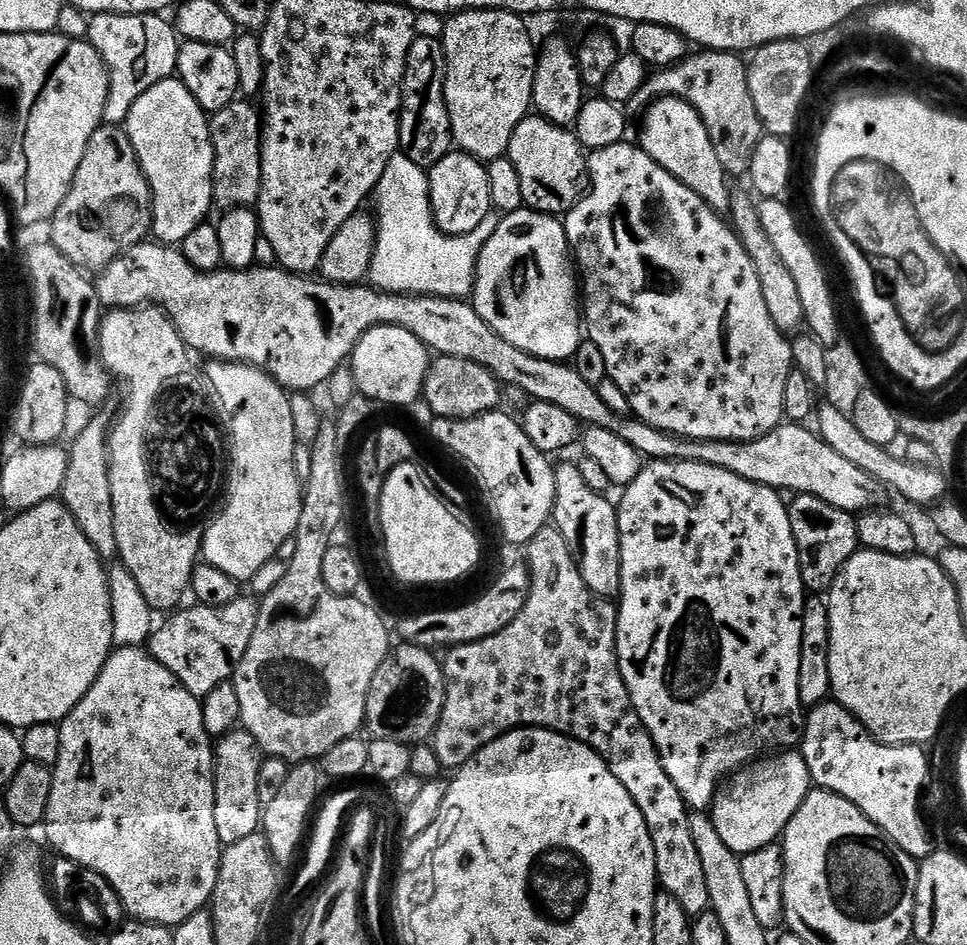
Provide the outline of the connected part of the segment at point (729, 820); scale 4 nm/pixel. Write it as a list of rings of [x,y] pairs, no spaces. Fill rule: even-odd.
[[[784,750],[757,759],[739,769],[717,791],[710,809],[714,830],[739,857],[762,850],[783,837],[786,826],[813,788],[812,775],[799,751]]]

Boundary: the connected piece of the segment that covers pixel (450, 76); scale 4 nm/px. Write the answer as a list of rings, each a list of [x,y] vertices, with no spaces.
[[[472,8],[468,12],[458,12],[447,17],[442,43],[444,45],[444,61],[446,71],[444,71],[444,97],[446,106],[450,114],[452,123],[452,139],[458,145],[459,151],[467,152],[476,160],[481,162],[491,162],[499,160],[507,153],[510,146],[510,138],[514,134],[516,127],[524,121],[524,117],[529,115],[532,108],[532,87],[534,86],[534,74],[536,73],[536,57],[538,55],[537,45],[532,45],[532,40],[528,37],[528,28],[524,25],[525,17],[515,12],[503,12],[501,8]]]

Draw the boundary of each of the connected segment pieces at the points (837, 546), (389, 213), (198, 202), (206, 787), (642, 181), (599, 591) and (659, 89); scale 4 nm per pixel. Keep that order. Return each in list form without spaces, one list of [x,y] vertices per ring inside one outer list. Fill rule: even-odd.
[[[797,495],[795,502],[788,506],[788,513],[790,514],[790,530],[794,530],[794,542],[798,546],[805,589],[812,594],[827,593],[836,583],[836,575],[858,550],[860,539],[856,529],[857,517],[846,510],[838,510],[838,506],[830,506],[830,502],[822,502],[822,498],[801,495]]]
[[[403,154],[390,158],[382,178],[374,193],[376,200],[376,249],[372,259],[370,284],[381,292],[396,292],[399,296],[441,296],[451,300],[462,300],[471,297],[472,283],[476,281],[476,263],[479,251],[471,252],[468,247],[474,241],[473,234],[447,236],[439,229],[432,213],[431,194],[426,189],[429,173],[410,162]]]
[[[169,78],[150,86],[130,110],[126,121],[126,131],[136,151],[140,168],[148,180],[152,192],[151,235],[159,243],[180,246],[188,235],[193,234],[200,224],[209,219],[208,211],[213,211],[212,171],[214,170],[214,146],[209,117],[190,90],[179,78]]]
[[[143,647],[116,648],[102,666],[94,686],[90,686],[82,702],[78,702],[78,706],[74,706],[70,715],[58,724],[62,746],[58,750],[58,762],[52,768],[50,802],[46,806],[42,831],[48,835],[49,842],[57,848],[57,853],[61,857],[104,876],[117,892],[125,913],[145,924],[175,926],[186,922],[186,918],[190,918],[196,912],[205,911],[209,907],[218,882],[222,845],[218,838],[218,825],[214,823],[216,757],[214,740],[208,735],[206,726],[202,722],[200,706],[201,701],[191,696],[180,685],[178,678],[174,678],[174,674],[170,674],[170,670],[162,666],[162,662],[152,657],[151,651]]]
[[[628,143],[598,148],[588,156],[590,187],[562,220],[568,247],[582,281],[582,320],[586,325],[587,339],[601,348],[607,379],[613,380],[618,390],[626,394],[635,419],[645,420],[658,430],[668,432],[671,436],[683,436],[686,440],[756,440],[767,432],[773,432],[785,419],[783,394],[786,392],[788,375],[794,369],[792,345],[785,333],[780,332],[771,320],[754,262],[747,256],[733,229],[720,221],[723,220],[721,213],[714,211],[702,198],[698,198],[698,194],[678,182],[678,178],[670,175],[665,168],[658,166],[643,148]]]
[[[575,463],[559,465],[556,468],[556,510],[554,527],[566,538],[566,546],[570,546],[572,557],[576,560],[578,570],[582,574],[582,582],[590,586],[596,596],[605,598],[619,597],[622,586],[622,558],[620,557],[620,531],[616,517],[617,505],[608,501],[607,495],[590,490],[583,480],[579,467]]]
[[[696,50],[673,68],[653,71],[638,94],[628,101],[627,111],[643,113],[652,101],[661,100],[664,96],[679,96],[698,110],[710,134],[710,142],[714,142],[718,162],[722,162],[729,177],[743,177],[747,173],[765,130],[764,123],[758,118],[758,110],[754,110],[754,98],[750,98],[747,63],[737,53]]]

